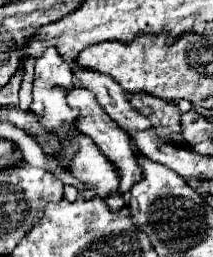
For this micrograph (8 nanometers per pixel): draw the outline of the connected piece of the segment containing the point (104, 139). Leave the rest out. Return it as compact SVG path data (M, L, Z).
M71 88L67 92L67 104L73 108L79 108L77 128L81 132L85 132L87 136L91 136L93 140L97 140L97 146L101 148L101 152L105 152L105 156L109 156L109 160L113 160L113 164L117 164L117 168L121 168L121 192L129 192L129 188L137 180L141 180L141 170L137 168L137 160L129 146L129 136L125 132L121 132L121 128L117 128L117 124L113 124L113 120L109 120L109 114L97 104L95 96L89 90Z

